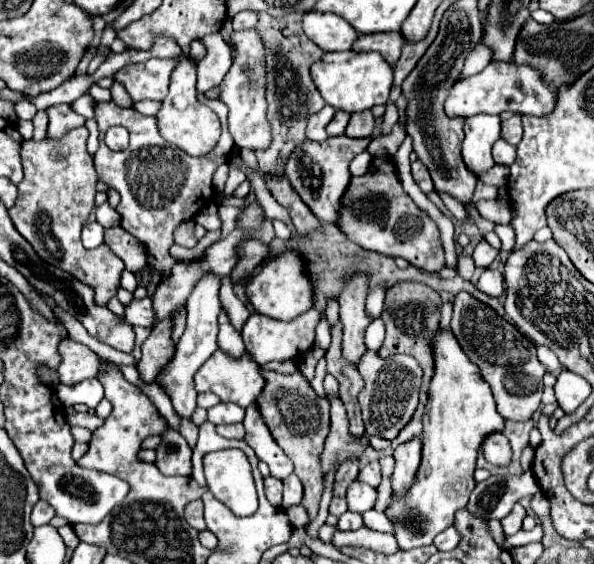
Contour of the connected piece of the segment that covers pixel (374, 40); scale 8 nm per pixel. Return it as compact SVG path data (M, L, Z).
M373 33L373 35L359 35L357 43L353 45L353 51L377 51L385 57L385 61L389 65L395 65L399 55L401 55L401 47L403 47L405 39L401 33Z

